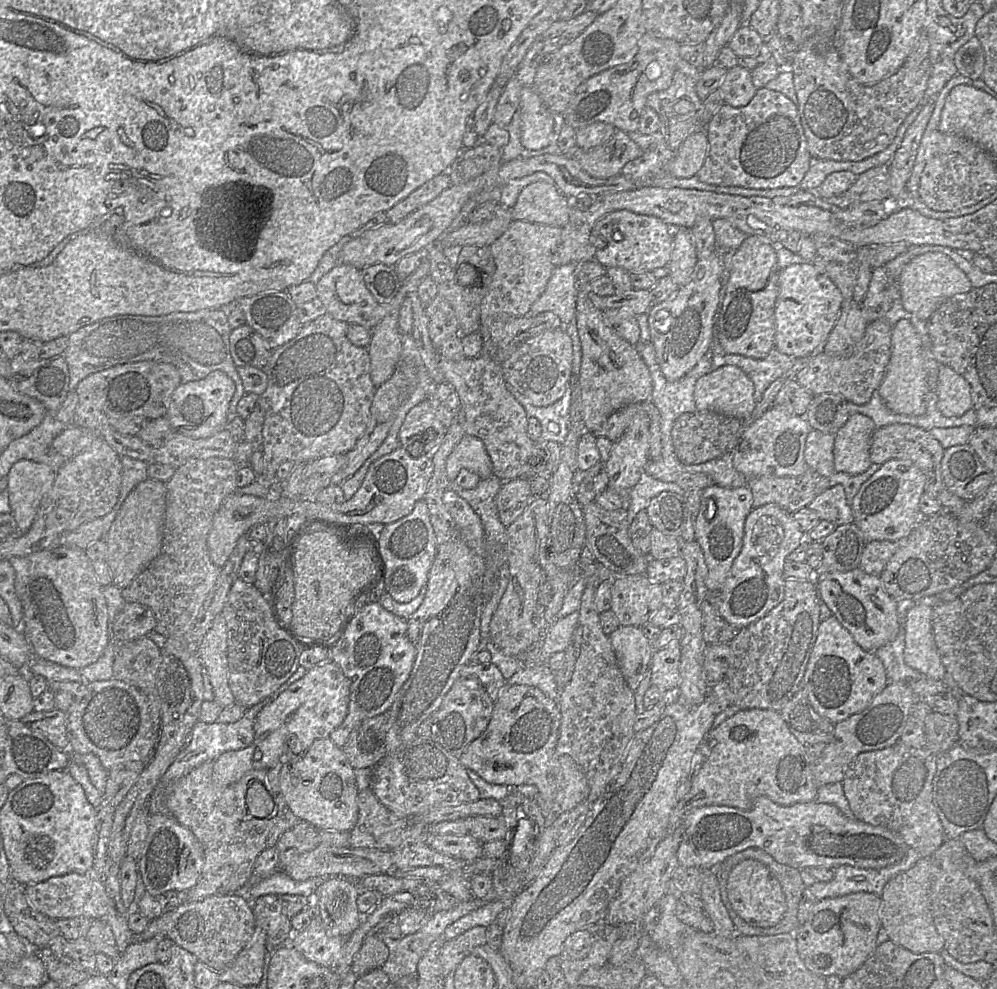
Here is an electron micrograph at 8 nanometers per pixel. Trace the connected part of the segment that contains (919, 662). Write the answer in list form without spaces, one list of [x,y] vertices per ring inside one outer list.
[[[915,604],[906,613],[904,631],[904,661],[924,676],[942,680],[946,674],[939,656],[932,629],[932,608]]]

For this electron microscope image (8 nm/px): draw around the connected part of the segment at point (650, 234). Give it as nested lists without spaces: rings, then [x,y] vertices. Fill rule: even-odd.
[[[625,209],[616,210],[604,215],[596,222],[591,233],[592,236],[596,236],[605,241],[605,246],[597,248],[594,257],[594,259],[605,268],[620,267],[627,272],[652,271],[656,268],[667,266],[673,251],[672,227],[658,217],[637,214]],[[615,230],[618,230],[623,234],[623,238],[620,241],[614,239]]]

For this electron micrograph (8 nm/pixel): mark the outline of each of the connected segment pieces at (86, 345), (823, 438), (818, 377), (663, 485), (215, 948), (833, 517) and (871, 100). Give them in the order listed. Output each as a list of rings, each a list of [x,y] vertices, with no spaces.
[[[225,309],[174,312],[163,316],[117,315],[101,319],[68,336],[63,358],[68,365],[69,389],[75,391],[81,380],[96,372],[144,360],[173,364],[179,370],[181,383],[201,380],[220,370],[235,384],[228,410],[228,427],[238,416],[237,404],[246,394],[230,354],[231,331]]]
[[[811,430],[807,436],[805,461],[809,469],[815,470],[822,477],[829,478],[835,473],[834,448],[835,435]]]
[[[884,318],[868,323],[863,338],[848,357],[833,357],[818,350],[812,355],[809,364],[797,374],[796,381],[815,396],[840,394],[856,405],[868,403],[879,388],[890,362],[892,329]]]
[[[644,472],[638,483],[629,491],[631,499],[630,506],[627,510],[629,524],[639,511],[647,509],[651,500],[664,491],[675,492],[683,496],[686,494],[686,490],[680,487],[676,482],[664,482]]]
[[[215,894],[203,900],[184,902],[148,924],[133,940],[146,941],[155,936],[164,936],[174,944],[196,956],[198,961],[221,973],[245,948],[256,929],[253,905],[240,895]]]
[[[835,485],[819,493],[808,505],[821,520],[837,526],[851,524],[854,521],[851,505],[847,502],[844,487]]]
[[[840,24],[830,29],[819,29],[799,46],[792,57],[793,83],[798,99],[798,110],[810,154],[819,159],[862,161],[884,150],[895,138],[905,118],[921,102],[931,75],[931,63],[924,60],[917,68],[904,65],[893,75],[874,86],[856,82],[841,55]]]

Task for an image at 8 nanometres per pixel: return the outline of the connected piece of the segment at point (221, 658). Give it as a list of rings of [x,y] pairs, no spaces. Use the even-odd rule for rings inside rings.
[[[221,613],[204,636],[197,656],[208,675],[214,701],[222,708],[233,705],[234,697],[228,685],[226,622]]]

